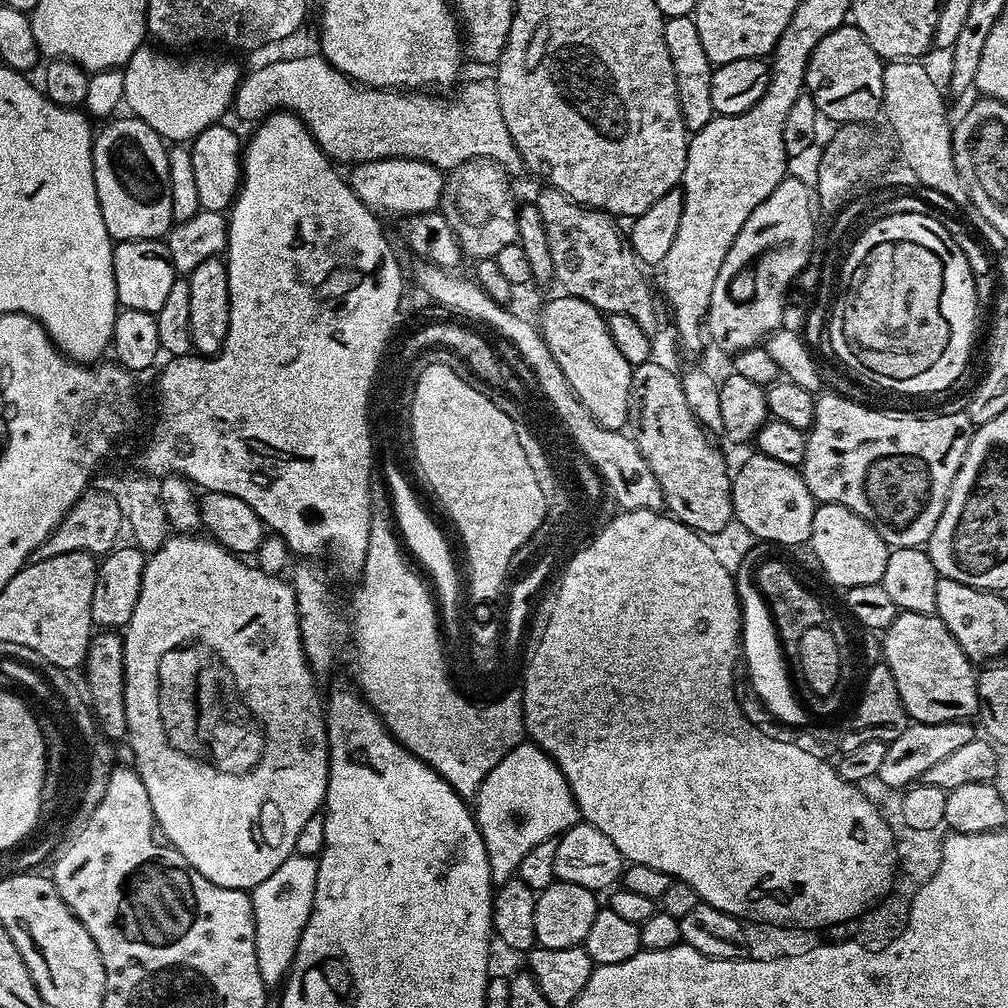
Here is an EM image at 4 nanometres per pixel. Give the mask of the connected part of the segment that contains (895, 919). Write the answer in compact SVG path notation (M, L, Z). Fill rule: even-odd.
M877 776L860 781L858 786L862 790L862 794L866 794L866 798L870 798L870 802L886 818L886 826L890 826L896 841L896 851L900 863L898 872L902 880L904 876L905 889L897 887L894 894L885 896L875 907L859 917L859 943L863 944L865 948L875 950L885 948L889 939L901 931L902 922L907 921L908 918L910 894L919 890L926 882L930 882L930 878L934 878L942 858L942 840L936 834L917 834L914 830L910 830L910 826L906 826L906 818L902 818L901 793L897 789L886 786L886 782L882 782Z

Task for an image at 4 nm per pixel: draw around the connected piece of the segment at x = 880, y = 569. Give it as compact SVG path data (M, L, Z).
M821 504L812 523L810 545L824 576L840 590L867 584L878 584L886 574L886 558L890 551L878 530L858 514L846 510L841 504Z

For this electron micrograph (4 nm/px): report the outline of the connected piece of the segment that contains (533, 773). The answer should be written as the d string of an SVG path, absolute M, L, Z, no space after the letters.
M521 742L516 748L511 748L500 759L498 766L494 766L490 774L486 774L482 786L474 797L474 815L478 830L482 834L483 847L488 855L488 874L496 886L517 875L523 856L529 850L534 850L538 842L557 839L560 833L570 830L582 820L578 806L574 802L574 794L562 770L540 747L531 742Z

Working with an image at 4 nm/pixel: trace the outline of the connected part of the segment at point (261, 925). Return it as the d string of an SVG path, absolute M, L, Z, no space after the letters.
M315 856L286 858L266 882L251 889L254 910L254 950L258 954L258 974L262 974L265 989L283 985L294 962L302 930L306 930L314 906L314 890L318 882L318 860Z

